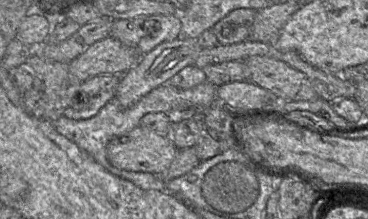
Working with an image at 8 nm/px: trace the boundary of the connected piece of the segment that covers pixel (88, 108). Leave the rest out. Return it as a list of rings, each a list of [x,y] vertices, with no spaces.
[[[99,75],[80,84],[70,84],[64,95],[66,118],[86,120],[96,116],[111,101],[122,75]]]

